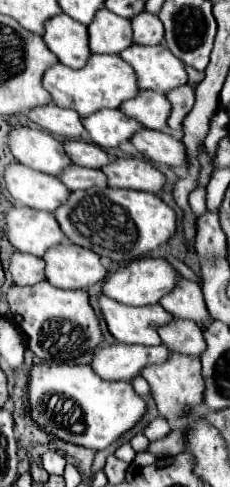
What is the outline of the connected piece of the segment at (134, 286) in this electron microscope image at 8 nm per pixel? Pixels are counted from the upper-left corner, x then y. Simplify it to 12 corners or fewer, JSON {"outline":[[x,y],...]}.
{"outline":[[141,257],[113,271],[103,293],[123,305],[153,305],[179,273]]}

